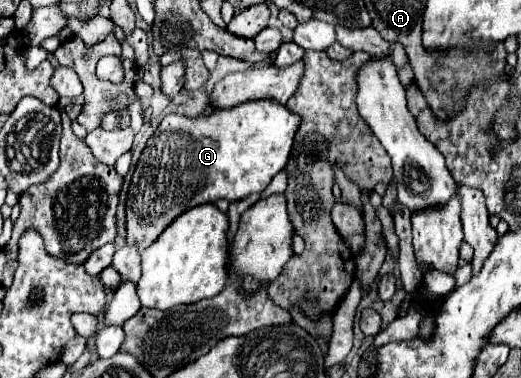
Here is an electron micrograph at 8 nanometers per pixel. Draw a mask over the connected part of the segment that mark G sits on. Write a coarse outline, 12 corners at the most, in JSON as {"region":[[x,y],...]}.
{"region":[[248,101],[166,115],[126,197],[126,245],[262,193],[298,115]]}

